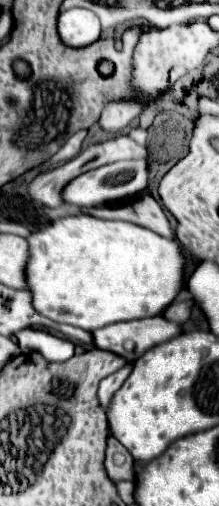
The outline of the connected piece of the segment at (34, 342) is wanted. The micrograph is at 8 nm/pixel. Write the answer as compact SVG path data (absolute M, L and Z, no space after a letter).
M22 329L16 333L22 353L38 351L48 361L66 361L74 355L74 343L38 329Z

